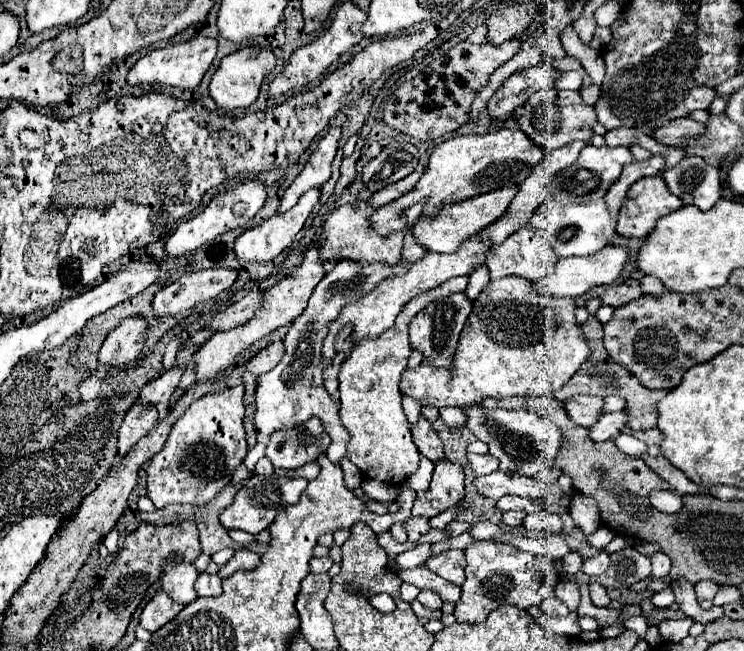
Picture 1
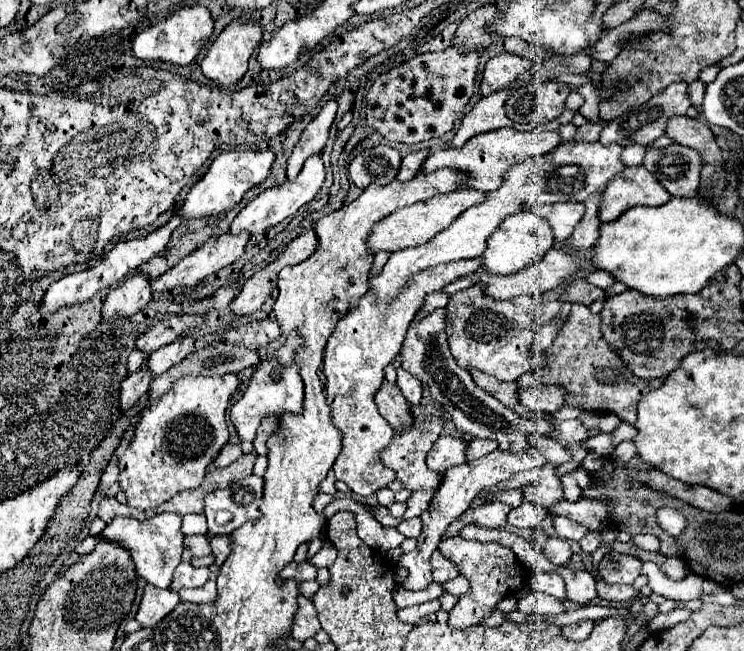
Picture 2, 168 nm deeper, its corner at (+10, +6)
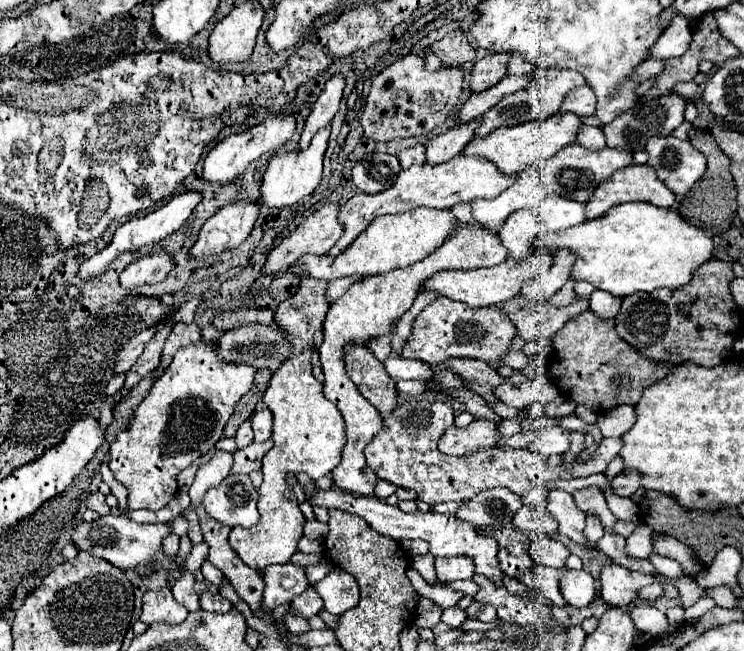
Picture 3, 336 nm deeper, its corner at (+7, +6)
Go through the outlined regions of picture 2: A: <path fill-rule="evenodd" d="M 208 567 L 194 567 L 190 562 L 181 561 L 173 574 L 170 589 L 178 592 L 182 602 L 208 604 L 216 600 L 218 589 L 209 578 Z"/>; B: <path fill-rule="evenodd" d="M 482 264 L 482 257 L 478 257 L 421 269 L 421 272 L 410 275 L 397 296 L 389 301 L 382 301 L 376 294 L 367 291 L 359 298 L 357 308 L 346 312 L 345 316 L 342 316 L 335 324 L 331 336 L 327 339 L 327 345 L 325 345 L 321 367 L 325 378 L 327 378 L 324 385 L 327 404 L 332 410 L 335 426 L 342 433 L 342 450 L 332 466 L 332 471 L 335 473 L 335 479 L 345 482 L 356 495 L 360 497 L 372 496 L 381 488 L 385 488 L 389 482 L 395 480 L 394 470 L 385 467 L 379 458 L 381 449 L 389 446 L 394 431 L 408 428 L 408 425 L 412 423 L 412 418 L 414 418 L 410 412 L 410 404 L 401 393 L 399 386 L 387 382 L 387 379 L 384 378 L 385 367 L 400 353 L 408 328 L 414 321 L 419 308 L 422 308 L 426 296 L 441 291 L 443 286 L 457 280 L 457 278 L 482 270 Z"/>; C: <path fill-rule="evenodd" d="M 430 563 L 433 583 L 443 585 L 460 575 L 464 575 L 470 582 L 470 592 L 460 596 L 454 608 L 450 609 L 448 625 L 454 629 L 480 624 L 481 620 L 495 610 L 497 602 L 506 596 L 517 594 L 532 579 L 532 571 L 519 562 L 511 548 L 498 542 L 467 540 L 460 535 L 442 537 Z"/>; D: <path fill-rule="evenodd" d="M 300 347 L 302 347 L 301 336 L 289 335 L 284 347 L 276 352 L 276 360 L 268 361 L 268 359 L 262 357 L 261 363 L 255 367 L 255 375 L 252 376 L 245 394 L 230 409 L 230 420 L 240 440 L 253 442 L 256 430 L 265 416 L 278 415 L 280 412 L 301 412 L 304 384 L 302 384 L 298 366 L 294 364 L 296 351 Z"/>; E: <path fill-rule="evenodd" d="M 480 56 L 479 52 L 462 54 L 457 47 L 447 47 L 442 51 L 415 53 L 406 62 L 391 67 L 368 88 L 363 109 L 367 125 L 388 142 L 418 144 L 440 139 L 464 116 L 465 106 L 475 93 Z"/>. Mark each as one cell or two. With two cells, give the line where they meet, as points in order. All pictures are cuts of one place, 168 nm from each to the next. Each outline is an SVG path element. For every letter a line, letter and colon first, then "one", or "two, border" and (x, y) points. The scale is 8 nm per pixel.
A: two, border (209, 580), (198, 587), (185, 587), (178, 593)
B: two, border (383, 376), (380, 386), (374, 392), (374, 404), (393, 431)
C: two, border (437, 551), (450, 559), (459, 569), (460, 574)
D: one
E: one

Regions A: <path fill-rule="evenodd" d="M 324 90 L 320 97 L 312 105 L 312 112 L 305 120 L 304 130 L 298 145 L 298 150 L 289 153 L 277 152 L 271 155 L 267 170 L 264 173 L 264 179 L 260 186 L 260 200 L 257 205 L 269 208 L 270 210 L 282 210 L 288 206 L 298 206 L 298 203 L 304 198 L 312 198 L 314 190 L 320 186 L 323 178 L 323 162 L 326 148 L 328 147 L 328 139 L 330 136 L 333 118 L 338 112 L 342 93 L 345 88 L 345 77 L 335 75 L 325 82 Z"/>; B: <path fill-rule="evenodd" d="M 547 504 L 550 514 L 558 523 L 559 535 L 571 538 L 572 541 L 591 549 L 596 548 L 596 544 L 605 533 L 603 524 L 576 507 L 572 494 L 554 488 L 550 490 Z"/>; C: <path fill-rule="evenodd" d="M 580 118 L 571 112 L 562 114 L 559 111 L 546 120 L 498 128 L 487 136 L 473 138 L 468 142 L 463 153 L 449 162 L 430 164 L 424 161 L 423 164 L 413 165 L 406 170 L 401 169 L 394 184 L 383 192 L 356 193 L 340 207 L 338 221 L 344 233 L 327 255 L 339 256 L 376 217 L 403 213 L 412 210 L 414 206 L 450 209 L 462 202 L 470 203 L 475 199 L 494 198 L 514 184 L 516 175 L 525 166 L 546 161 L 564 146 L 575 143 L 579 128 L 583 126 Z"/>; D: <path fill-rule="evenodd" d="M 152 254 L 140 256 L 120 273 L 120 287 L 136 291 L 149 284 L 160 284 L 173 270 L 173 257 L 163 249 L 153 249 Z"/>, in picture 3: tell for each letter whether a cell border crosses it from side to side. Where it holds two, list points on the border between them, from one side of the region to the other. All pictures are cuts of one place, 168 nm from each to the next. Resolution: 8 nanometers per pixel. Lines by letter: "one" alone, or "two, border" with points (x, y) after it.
A: two, border (329, 127), (324, 126), (321, 128), (311, 138), (305, 148), (299, 150)
B: two, border (587, 515), (583, 529), (585, 544)
C: two, border (463, 153), (466, 155), (478, 155), (488, 159), (501, 173), (515, 176)
D: one

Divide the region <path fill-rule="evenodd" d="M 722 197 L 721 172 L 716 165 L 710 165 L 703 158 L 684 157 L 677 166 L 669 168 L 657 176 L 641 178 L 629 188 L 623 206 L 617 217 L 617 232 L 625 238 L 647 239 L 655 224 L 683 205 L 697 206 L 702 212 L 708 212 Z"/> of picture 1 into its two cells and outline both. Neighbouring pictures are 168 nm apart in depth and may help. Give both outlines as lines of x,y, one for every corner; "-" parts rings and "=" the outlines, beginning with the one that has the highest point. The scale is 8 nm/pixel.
684,157
677,166
661,173
669,191
681,198
683,205
697,206
708,212
722,197
721,172
703,158
=
661,174
641,178
638,182
634,182
625,196
623,206
621,206
617,217
617,232
619,236
625,238
647,239
647,235
653,232
653,228
660,218
676,212
682,207
681,198
669,191
669,187
667,187

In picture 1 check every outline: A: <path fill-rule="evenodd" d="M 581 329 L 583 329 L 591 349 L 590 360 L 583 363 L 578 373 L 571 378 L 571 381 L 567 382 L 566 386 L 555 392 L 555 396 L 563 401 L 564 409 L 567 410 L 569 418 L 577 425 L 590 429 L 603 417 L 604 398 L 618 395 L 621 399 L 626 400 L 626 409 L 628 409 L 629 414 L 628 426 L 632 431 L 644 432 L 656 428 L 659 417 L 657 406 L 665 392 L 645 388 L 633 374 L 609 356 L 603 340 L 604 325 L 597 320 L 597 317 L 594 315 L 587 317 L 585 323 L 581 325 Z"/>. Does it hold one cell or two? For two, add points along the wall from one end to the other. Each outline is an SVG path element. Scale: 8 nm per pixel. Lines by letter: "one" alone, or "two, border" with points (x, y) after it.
A: two, border (603, 398), (599, 395), (578, 394), (568, 397), (563, 401)

